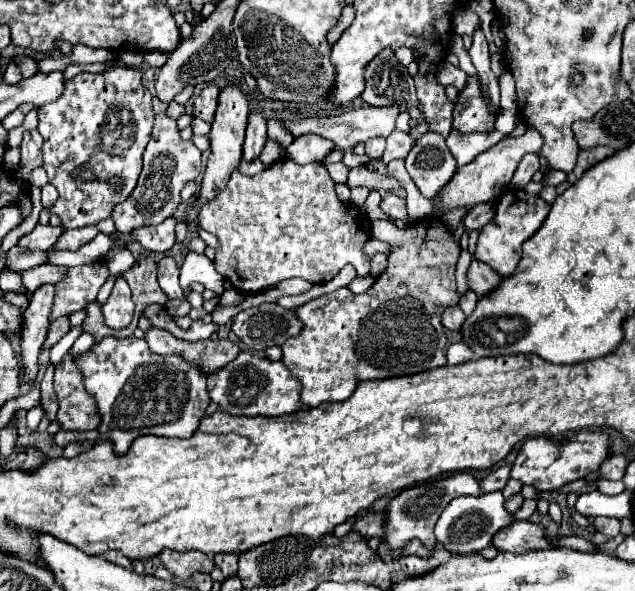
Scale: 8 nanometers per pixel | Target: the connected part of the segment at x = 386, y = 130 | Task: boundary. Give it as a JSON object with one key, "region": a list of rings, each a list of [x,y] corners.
{"region":[[[363,106],[351,112],[345,112],[341,116],[331,116],[331,118],[303,118],[303,120],[287,120],[283,122],[285,130],[289,134],[293,134],[293,138],[299,138],[303,134],[319,134],[327,140],[331,140],[335,144],[335,148],[343,150],[343,152],[351,152],[355,144],[359,142],[367,142],[369,138],[375,136],[383,136],[387,138],[393,130],[395,130],[395,120],[399,116],[399,106],[387,106],[387,108],[373,108],[373,106]]]}

